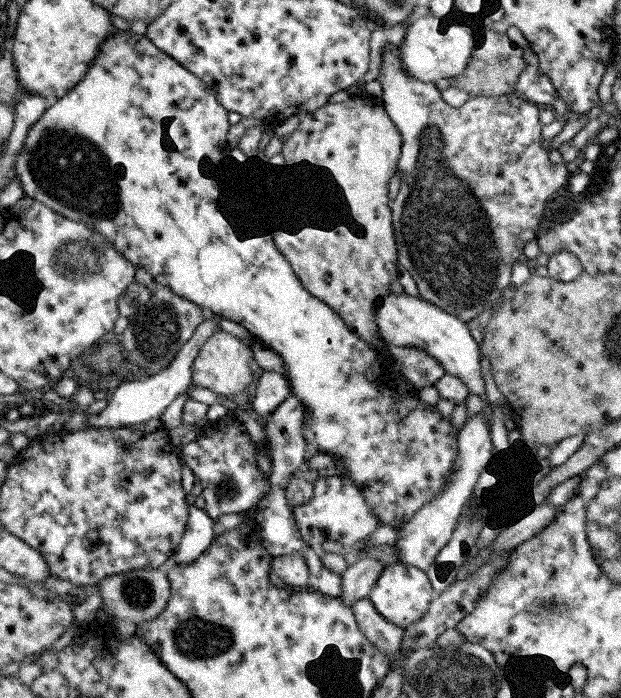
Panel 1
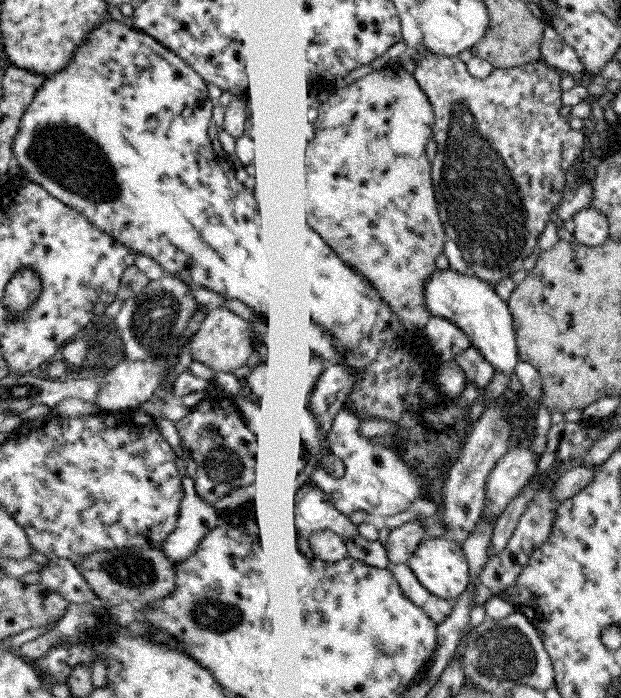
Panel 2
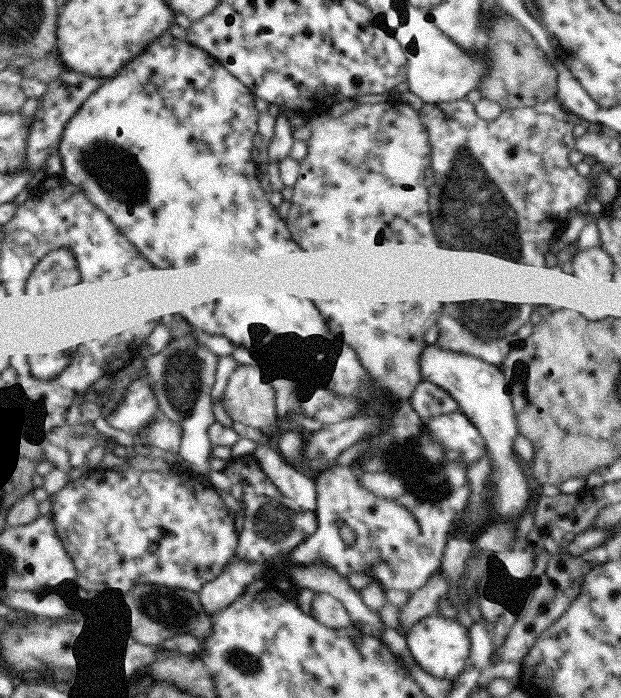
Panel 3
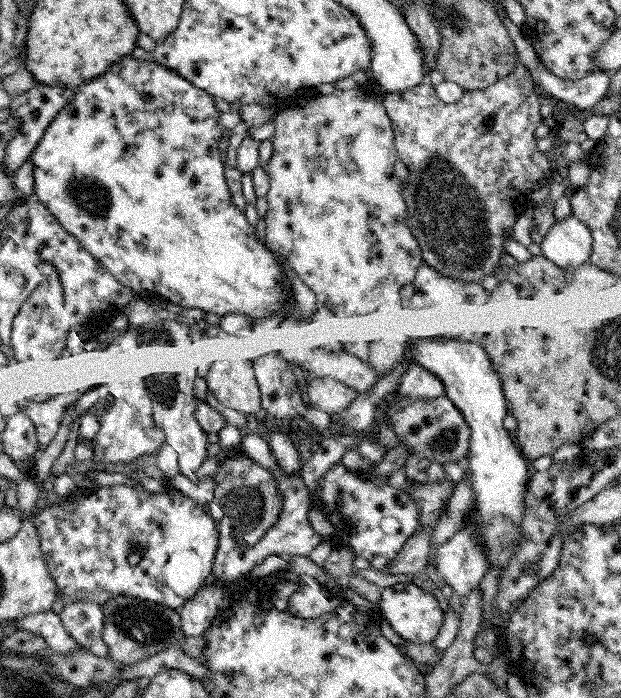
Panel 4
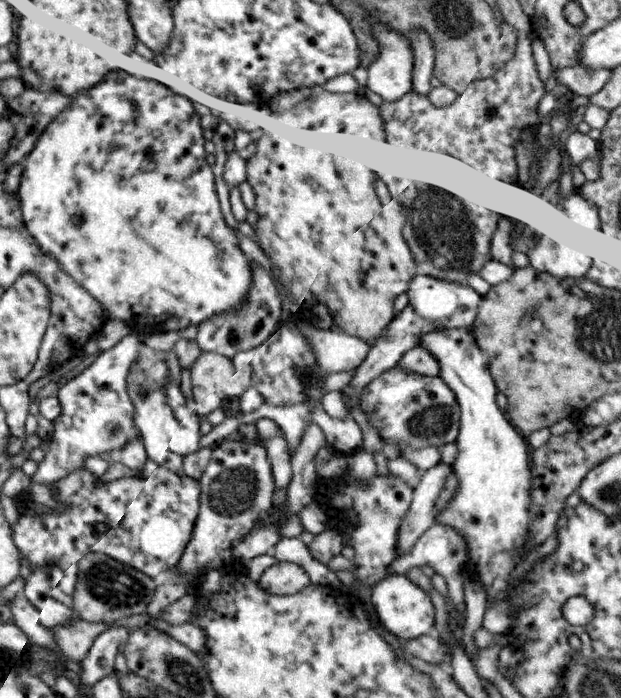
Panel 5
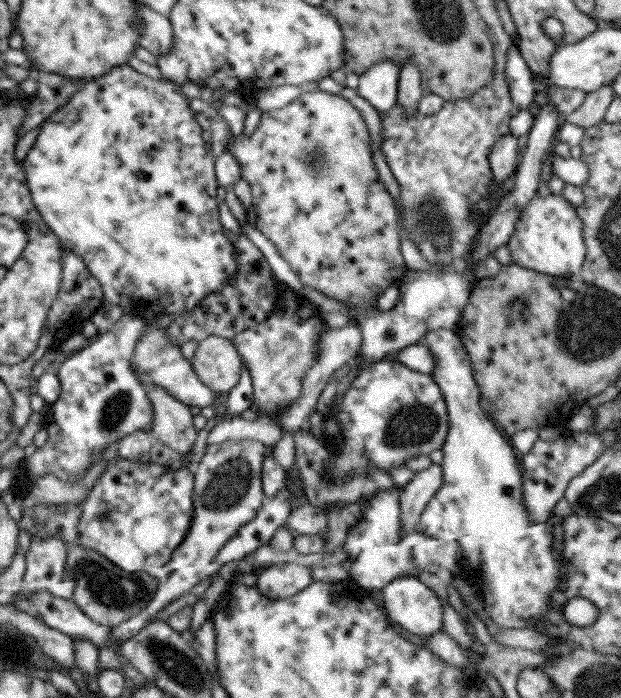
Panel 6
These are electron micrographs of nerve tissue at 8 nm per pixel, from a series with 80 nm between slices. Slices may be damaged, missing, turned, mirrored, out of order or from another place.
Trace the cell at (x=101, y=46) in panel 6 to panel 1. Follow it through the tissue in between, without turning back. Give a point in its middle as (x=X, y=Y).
(x=62, y=29)

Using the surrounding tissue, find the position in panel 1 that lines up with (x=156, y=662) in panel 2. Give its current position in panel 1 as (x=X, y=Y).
(x=148, y=684)

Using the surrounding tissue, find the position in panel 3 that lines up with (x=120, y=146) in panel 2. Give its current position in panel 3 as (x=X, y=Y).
(x=161, y=155)

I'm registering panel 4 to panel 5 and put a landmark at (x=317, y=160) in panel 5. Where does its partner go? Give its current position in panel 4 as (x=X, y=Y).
(x=330, y=143)

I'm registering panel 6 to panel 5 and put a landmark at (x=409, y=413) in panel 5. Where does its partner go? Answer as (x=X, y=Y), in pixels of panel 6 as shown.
(x=399, y=413)

